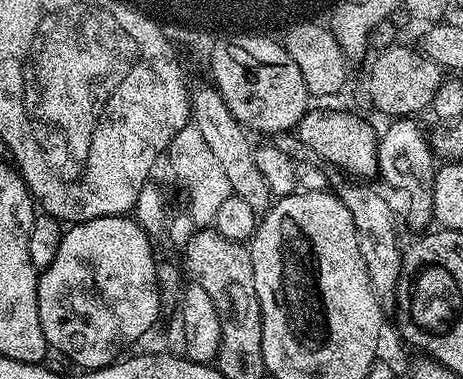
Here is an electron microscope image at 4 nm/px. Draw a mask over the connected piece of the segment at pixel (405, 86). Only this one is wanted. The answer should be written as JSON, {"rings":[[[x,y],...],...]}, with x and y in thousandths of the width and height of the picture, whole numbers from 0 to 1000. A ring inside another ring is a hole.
{"rings":[[[870,111],[842,119],[838,127],[827,129],[816,148],[821,150],[806,164],[803,193],[795,201],[795,253],[803,261],[806,280],[812,282],[825,303],[838,306],[836,311],[890,311],[901,303],[896,296],[907,296],[914,285],[916,293],[931,288],[933,261],[946,248],[950,224],[957,222],[963,208],[961,182],[924,156],[914,135],[898,129],[896,137],[894,129],[879,127]]]}

